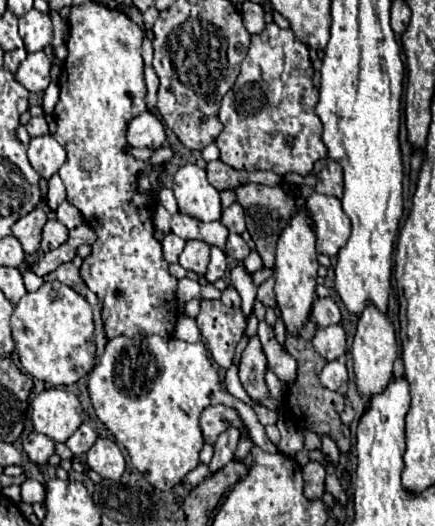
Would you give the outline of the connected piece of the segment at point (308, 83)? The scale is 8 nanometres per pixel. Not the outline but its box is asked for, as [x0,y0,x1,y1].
[215,22,327,176]

